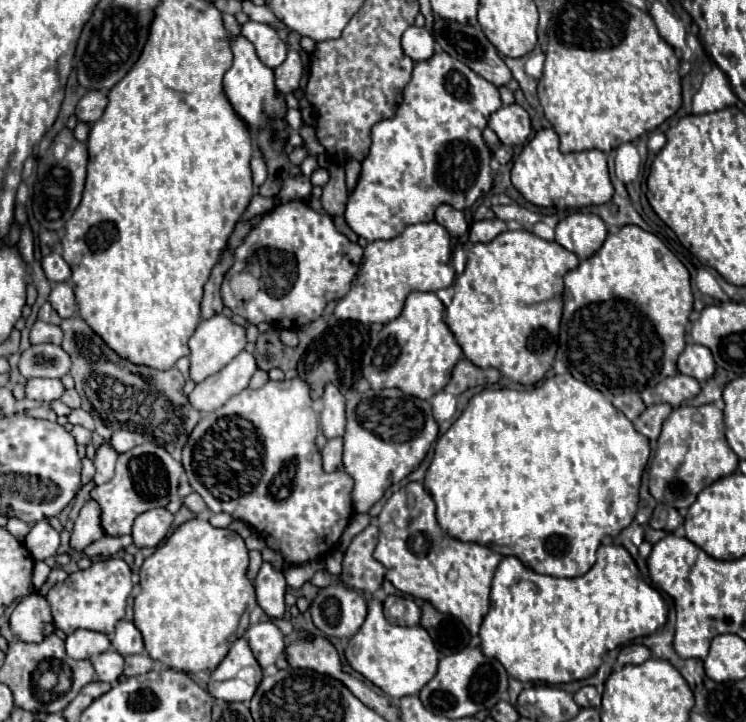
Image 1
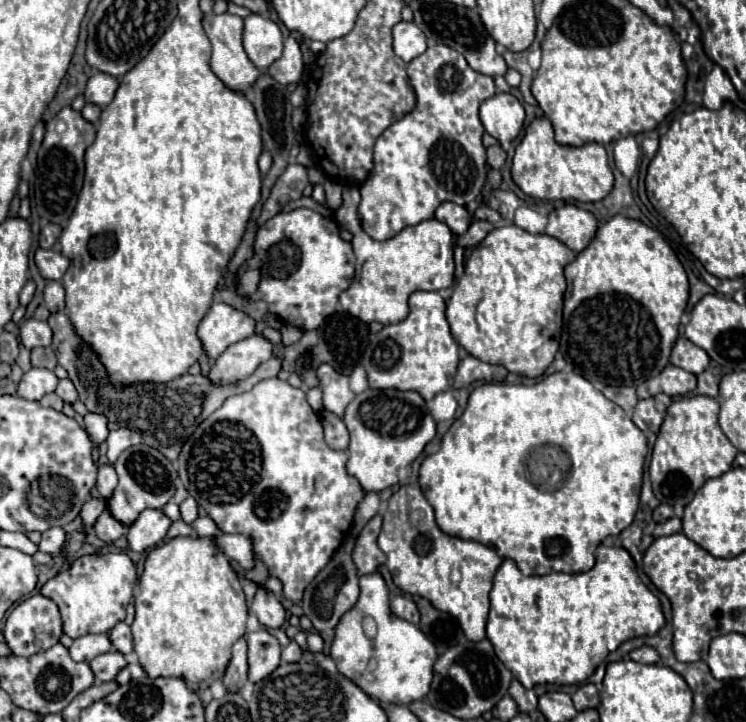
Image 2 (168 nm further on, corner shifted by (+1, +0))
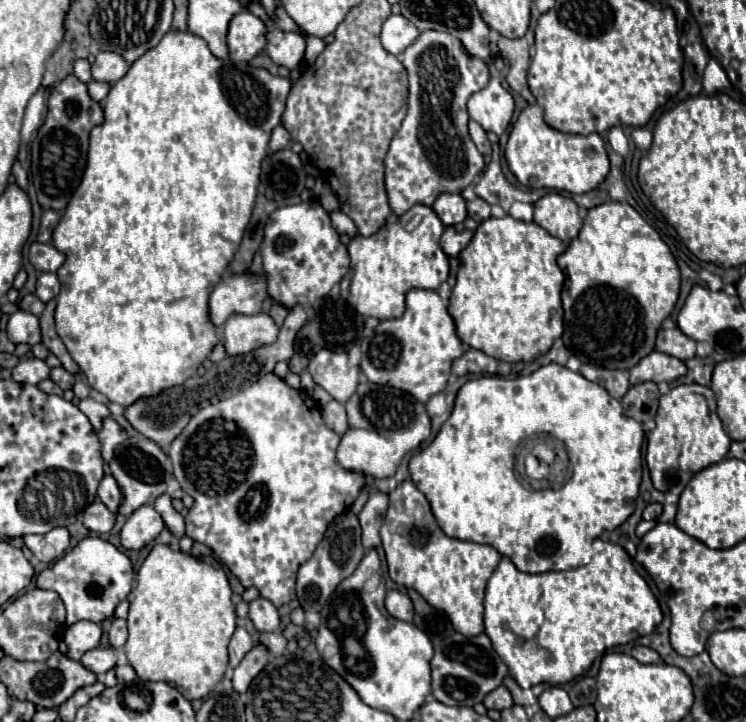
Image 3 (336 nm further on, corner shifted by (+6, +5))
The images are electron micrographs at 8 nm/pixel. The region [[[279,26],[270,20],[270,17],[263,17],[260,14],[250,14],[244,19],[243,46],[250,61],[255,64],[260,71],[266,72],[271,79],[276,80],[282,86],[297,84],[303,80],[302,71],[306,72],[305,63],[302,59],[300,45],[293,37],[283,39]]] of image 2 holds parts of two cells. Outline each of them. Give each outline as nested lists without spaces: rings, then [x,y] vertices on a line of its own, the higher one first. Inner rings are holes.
[[[252,13],[244,19],[244,51],[260,71],[267,72],[268,67],[282,56],[284,39],[280,31],[279,26],[270,20],[270,17]]]
[[[288,37],[283,41],[282,56],[279,56],[278,60],[268,67],[266,73],[282,86],[297,84],[304,78],[302,77],[302,71],[306,72],[307,70],[302,55],[300,45],[296,39]]]

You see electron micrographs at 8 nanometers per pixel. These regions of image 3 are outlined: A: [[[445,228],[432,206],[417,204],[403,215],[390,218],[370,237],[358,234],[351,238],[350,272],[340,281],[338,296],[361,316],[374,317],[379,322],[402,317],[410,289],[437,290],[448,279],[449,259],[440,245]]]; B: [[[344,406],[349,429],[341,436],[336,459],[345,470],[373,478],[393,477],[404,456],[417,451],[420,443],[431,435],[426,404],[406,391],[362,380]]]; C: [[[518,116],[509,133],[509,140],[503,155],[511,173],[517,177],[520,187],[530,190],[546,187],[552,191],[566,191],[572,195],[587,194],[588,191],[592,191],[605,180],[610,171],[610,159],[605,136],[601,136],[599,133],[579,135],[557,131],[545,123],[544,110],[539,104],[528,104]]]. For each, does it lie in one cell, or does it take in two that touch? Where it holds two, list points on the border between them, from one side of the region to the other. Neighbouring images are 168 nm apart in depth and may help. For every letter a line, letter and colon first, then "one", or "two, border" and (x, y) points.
A: one
B: one
C: one

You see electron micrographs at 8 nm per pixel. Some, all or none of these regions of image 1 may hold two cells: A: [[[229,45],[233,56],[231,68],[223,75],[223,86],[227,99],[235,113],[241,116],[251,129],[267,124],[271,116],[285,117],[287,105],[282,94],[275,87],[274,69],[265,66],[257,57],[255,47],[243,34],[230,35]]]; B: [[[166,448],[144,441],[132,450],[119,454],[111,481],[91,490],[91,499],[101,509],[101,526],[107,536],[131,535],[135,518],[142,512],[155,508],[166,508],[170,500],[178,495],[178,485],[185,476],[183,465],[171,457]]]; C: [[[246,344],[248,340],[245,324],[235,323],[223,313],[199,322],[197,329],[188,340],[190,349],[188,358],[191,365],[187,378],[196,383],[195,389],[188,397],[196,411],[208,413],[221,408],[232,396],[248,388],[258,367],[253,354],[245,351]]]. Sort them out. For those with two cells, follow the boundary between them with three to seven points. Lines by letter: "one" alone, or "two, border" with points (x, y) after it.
A: one
B: one
C: two, border (244, 349), (239, 351), (222, 368), (196, 383)

